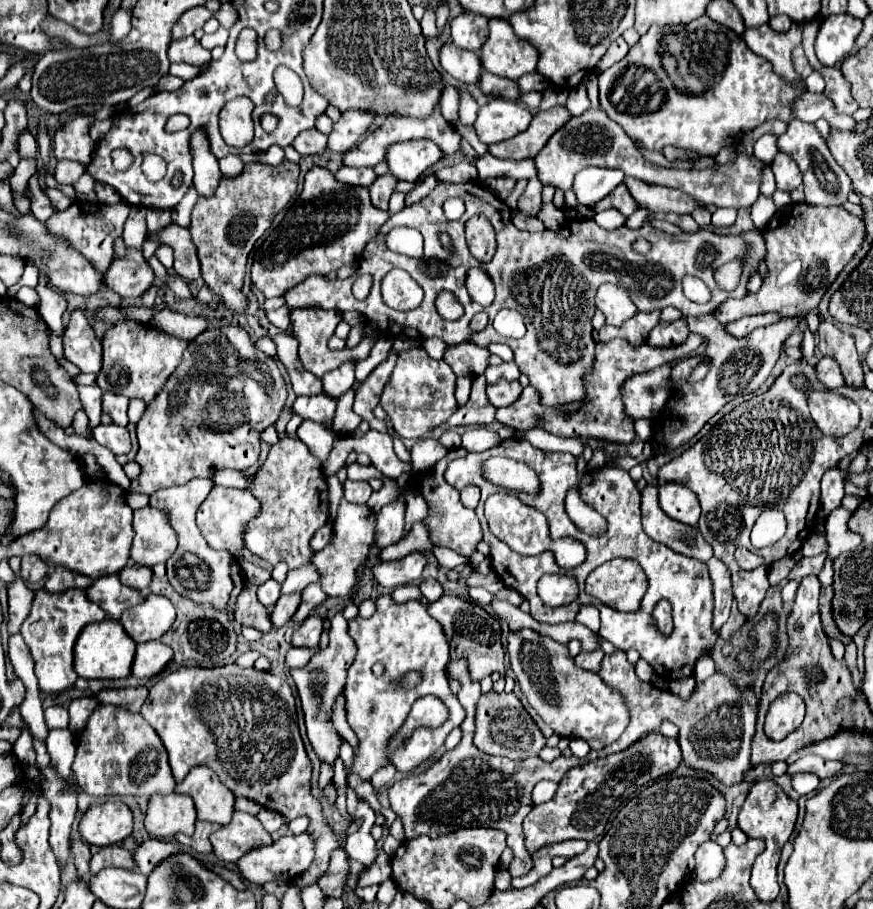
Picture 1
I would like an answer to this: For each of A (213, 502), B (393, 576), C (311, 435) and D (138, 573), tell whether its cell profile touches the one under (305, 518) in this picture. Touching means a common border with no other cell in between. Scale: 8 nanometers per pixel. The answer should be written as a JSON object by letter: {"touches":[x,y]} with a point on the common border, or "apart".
{"A":{"touches":[254,517]},"B":"apart","C":{"touches":[308,449]},"D":"apart"}

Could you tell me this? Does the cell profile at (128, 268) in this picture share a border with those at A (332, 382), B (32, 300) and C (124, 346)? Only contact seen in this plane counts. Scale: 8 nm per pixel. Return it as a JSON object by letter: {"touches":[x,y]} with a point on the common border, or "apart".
{"A":"apart","B":"apart","C":"apart"}

